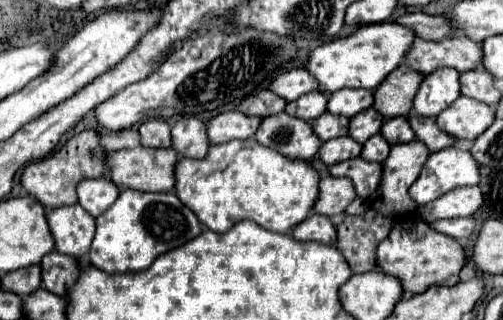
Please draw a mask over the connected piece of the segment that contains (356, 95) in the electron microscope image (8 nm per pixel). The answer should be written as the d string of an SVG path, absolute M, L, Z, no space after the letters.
M341 89L333 95L329 95L327 111L341 117L353 117L355 113L369 109L373 103L371 91L365 89Z

